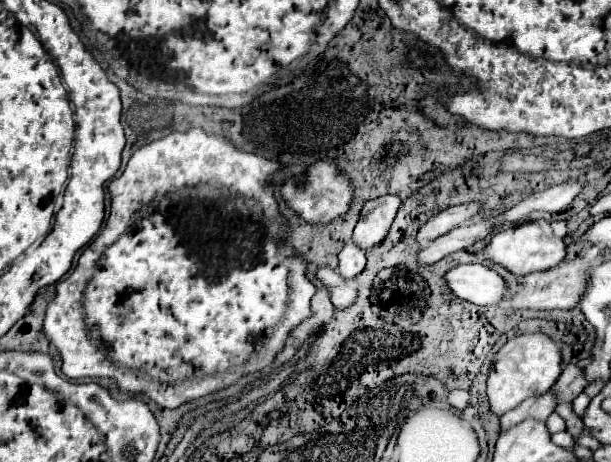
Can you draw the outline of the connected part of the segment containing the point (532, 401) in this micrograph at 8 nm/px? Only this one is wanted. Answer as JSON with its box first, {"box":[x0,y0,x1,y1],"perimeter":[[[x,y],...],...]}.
{"box":[501,392,557,432],"perimeter":[[[551,392],[541,394],[537,398],[527,398],[517,408],[513,408],[513,410],[509,410],[509,412],[505,412],[501,416],[501,432],[505,432],[507,428],[511,428],[511,426],[515,426],[515,424],[519,424],[519,422],[523,422],[527,418],[545,422],[547,416],[555,410],[555,404],[557,402],[555,402],[555,398],[553,398]]]}

